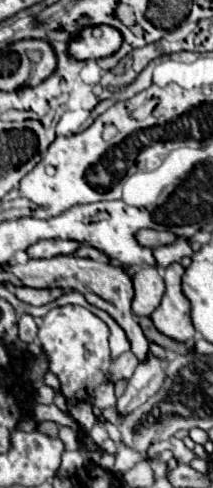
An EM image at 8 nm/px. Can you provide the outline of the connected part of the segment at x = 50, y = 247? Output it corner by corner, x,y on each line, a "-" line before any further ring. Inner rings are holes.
47,239
47,241
39,241
35,245
31,245
27,249
29,257
33,259
41,259
41,257
55,257
55,255
71,255
75,253
81,245
85,243
77,243
77,241
69,241
69,239

